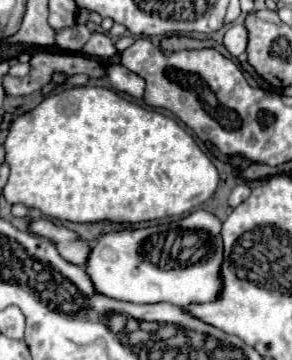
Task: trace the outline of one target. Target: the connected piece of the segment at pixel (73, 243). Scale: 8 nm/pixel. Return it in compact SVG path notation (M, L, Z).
M43 218L29 220L29 230L35 236L49 238L55 244L57 252L67 262L71 262L75 266L87 266L87 260L91 254L91 244L87 240L81 240L73 230L59 226L51 220L43 220Z

